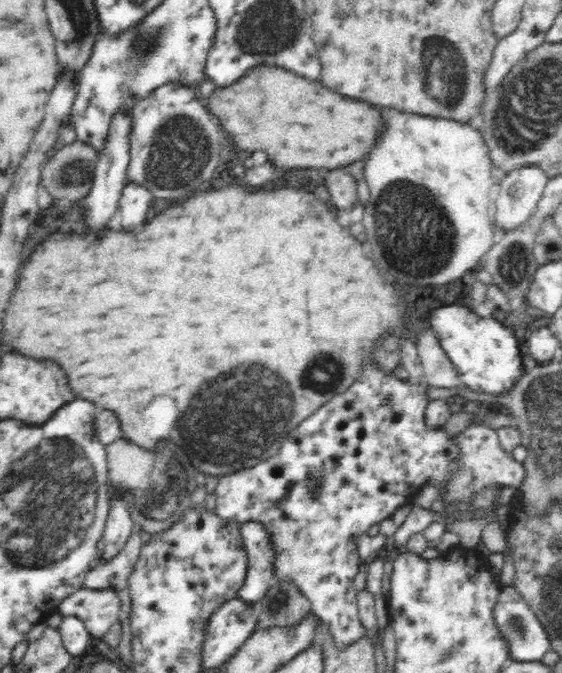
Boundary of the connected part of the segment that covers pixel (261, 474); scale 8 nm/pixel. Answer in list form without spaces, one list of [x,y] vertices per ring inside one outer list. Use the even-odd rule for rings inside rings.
[[[405,338],[404,342],[402,342],[402,348],[399,348],[399,354],[401,357],[400,364],[406,369],[406,373],[409,375],[408,379],[396,377],[396,374],[386,374],[382,368],[378,368],[374,364],[372,351],[366,348],[364,353],[361,354],[361,372],[358,373],[357,380],[352,382],[351,386],[348,386],[344,392],[332,396],[324,406],[317,408],[312,413],[312,416],[309,416],[294,430],[291,430],[279,446],[277,452],[270,458],[260,461],[258,465],[252,468],[243,468],[231,475],[220,477],[214,491],[216,494],[214,511],[220,517],[221,522],[236,523],[238,527],[246,523],[256,523],[261,530],[264,530],[265,536],[268,538],[268,544],[273,550],[274,582],[278,584],[294,584],[299,589],[301,595],[309,601],[312,614],[324,621],[324,625],[327,626],[328,630],[331,630],[332,636],[335,637],[336,643],[339,644],[349,644],[350,641],[365,637],[367,633],[367,630],[365,630],[365,627],[359,620],[354,578],[364,568],[361,560],[377,558],[382,555],[382,548],[387,537],[381,533],[378,533],[376,536],[370,536],[366,532],[374,524],[390,519],[396,510],[406,505],[408,497],[422,489],[425,485],[434,485],[438,489],[440,486],[444,486],[445,478],[448,477],[448,464],[457,456],[457,450],[453,448],[452,437],[448,436],[444,428],[428,429],[424,425],[424,412],[430,400],[427,396],[428,384],[423,381],[425,375],[415,340]],[[309,483],[314,484],[312,489],[307,486]]]

